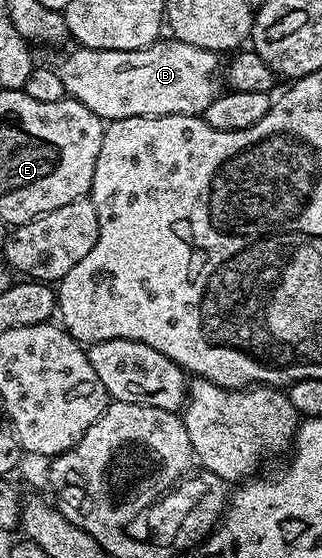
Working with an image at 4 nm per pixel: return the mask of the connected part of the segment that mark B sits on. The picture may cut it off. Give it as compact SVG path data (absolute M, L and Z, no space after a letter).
M161 39L154 42L150 47L142 47L138 51L110 51L109 49L85 49L83 47L76 47L73 50L73 53L61 65L58 65L58 72L64 84L64 92L71 100L81 101L87 109L94 111L94 115L98 115L101 121L105 123L130 119L131 117L165 117L166 115L195 117L204 114L206 107L210 107L210 103L214 103L216 96L222 92L221 54L212 53L209 49L203 49L202 47L194 47L190 43L182 43L175 39Z

